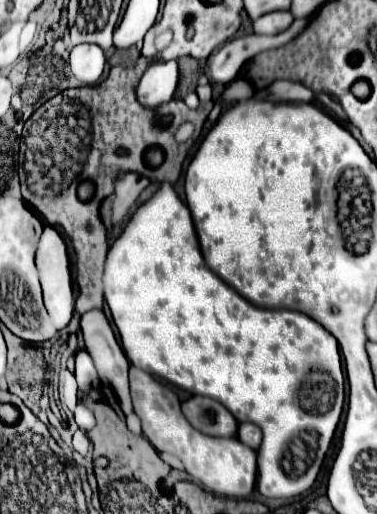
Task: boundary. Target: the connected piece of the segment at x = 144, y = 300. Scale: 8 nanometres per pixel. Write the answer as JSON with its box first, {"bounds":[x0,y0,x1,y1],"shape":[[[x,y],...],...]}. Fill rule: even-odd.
{"bounds":[102,186,344,498],"shape":[[[160,186],[158,192],[132,214],[124,232],[108,250],[102,286],[124,352],[136,368],[142,368],[190,394],[220,400],[238,422],[260,426],[264,442],[258,450],[258,490],[262,496],[290,498],[302,494],[314,484],[342,414],[344,376],[338,340],[302,312],[266,310],[250,304],[212,274],[202,258],[190,210],[180,200],[174,186]],[[316,364],[322,364],[322,370],[338,384],[334,406],[318,416],[304,412],[298,404],[298,388]]]}

